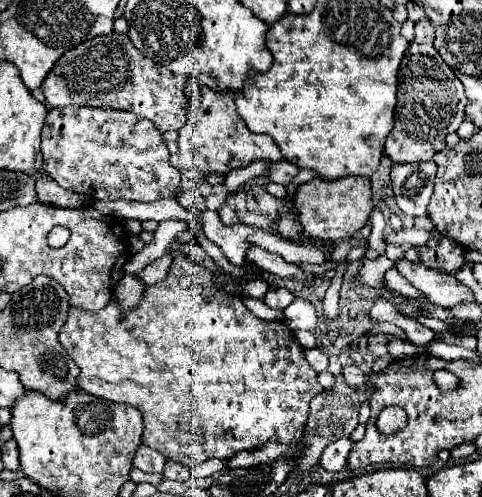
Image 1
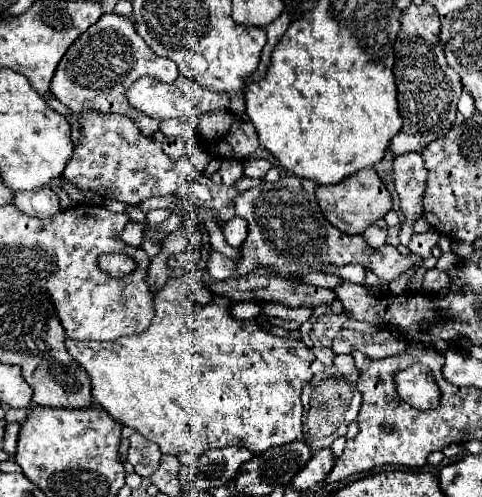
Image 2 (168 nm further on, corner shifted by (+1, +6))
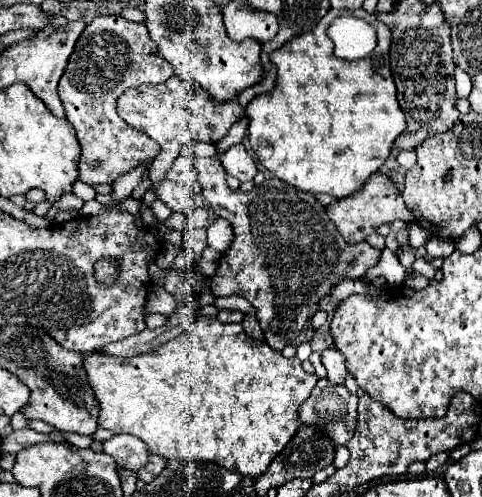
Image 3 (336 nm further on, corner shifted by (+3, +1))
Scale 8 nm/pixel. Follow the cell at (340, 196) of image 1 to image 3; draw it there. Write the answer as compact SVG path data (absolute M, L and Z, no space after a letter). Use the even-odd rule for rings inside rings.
M381 172L373 174L365 184L363 190L357 190L355 194L351 194L351 198L343 198L343 200L335 200L327 206L327 214L329 218L335 222L339 234L351 242L351 244L359 244L363 242L369 234L373 234L381 224L389 224L393 220L403 220L403 222L411 222L413 214L407 210L401 194L397 192L395 184L383 176Z

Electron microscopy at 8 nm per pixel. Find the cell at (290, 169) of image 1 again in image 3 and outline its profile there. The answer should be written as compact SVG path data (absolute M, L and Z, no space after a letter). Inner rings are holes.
M233 144L221 160L223 168L227 170L227 174L235 176L239 182L247 182L253 180L257 174L257 166L255 160L247 154L247 150L243 150L243 144Z

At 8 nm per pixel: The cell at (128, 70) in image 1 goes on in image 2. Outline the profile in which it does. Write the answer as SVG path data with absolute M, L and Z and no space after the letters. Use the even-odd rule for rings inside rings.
M103 13L101 19L69 47L69 53L65 53L65 61L61 61L53 77L51 93L73 113L85 113L91 109L99 113L121 113L133 119L145 137L153 137L159 131L157 121L149 121L149 117L125 105L125 89L129 89L129 85L133 85L143 75L155 77L163 83L173 83L179 77L179 71L173 61L157 57L145 45L131 19L117 13Z

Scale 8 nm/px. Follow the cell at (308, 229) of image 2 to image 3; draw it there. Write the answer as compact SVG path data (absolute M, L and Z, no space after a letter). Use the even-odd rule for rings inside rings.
M195 158L193 166L197 168L197 178L199 178L205 200L215 210L215 214L229 220L235 230L233 244L227 252L221 254L219 270L211 278L213 294L215 296L231 296L231 294L245 296L257 308L255 318L261 324L265 342L275 350L283 350L285 344L299 346L301 342L311 340L315 332L311 326L311 316L317 312L317 302L329 294L329 290L335 286L337 280L361 278L369 268L375 266L375 262L379 262L381 250L371 248L367 242L347 244L337 232L335 224L327 218L325 208L315 200L313 194L295 190L291 184L281 182L279 178L267 178L261 186L255 186L249 192L231 190L225 184L227 172L221 166L211 166L213 162L219 162L219 160Z

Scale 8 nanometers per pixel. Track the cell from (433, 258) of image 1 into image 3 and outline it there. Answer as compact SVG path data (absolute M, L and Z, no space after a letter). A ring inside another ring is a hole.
M413 224L411 232L409 232L409 246L413 250L417 250L419 246L425 246L427 242L429 242L429 234L419 224Z

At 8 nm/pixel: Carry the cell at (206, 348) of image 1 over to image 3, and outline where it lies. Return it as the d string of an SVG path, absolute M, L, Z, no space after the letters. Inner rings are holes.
M199 316L179 338L135 358L111 358L103 352L85 352L83 368L101 404L101 428L113 434L137 436L147 444L151 454L163 456L165 460L209 460L253 478L267 470L271 460L303 426L299 406L317 382L317 376L303 370L297 356L289 360L265 342L249 338L241 324L221 324L211 316Z

